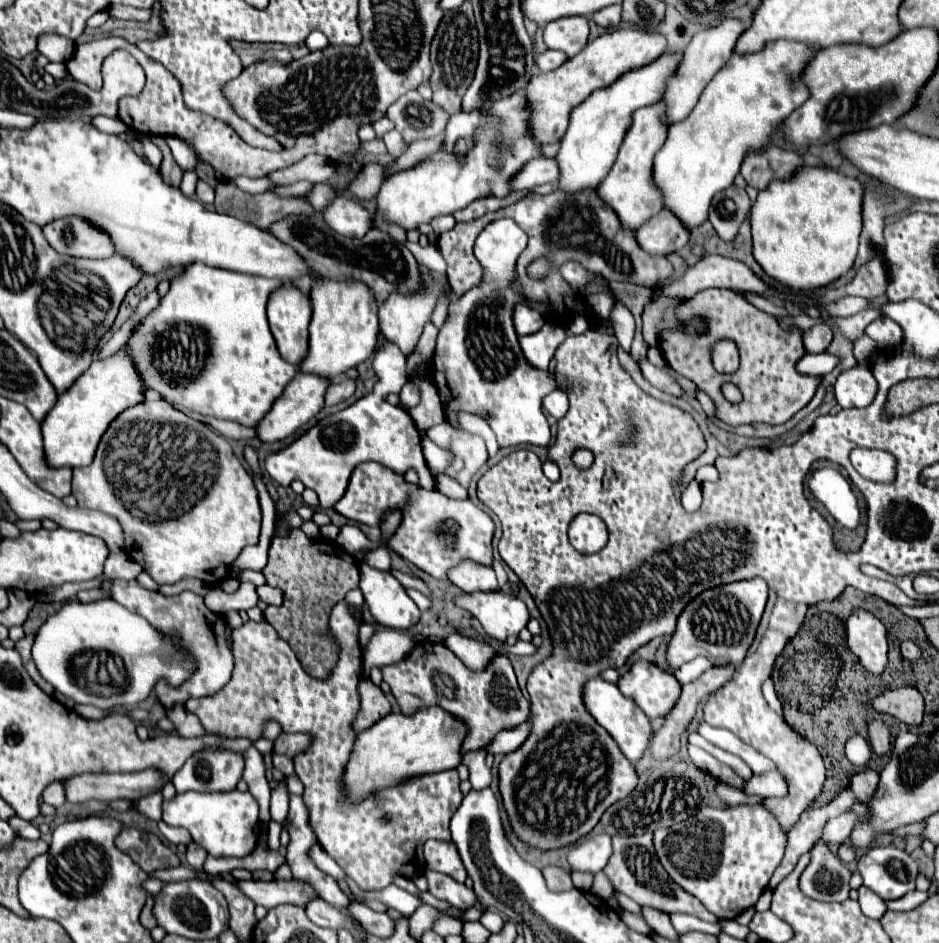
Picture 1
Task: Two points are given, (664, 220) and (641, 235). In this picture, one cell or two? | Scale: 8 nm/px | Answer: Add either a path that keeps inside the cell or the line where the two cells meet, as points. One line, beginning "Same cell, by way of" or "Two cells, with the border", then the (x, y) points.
Same cell, by way of (653, 231)

